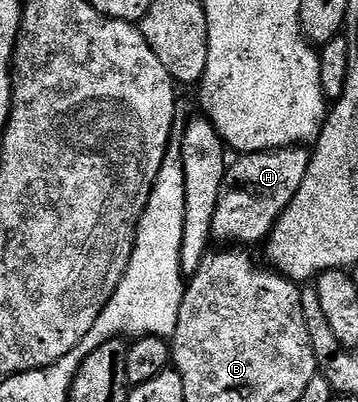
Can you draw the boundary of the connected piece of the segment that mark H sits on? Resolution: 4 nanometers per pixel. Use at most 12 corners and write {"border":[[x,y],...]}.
{"border":[[303,147],[258,151],[225,173],[211,238],[262,244],[305,173]]}

